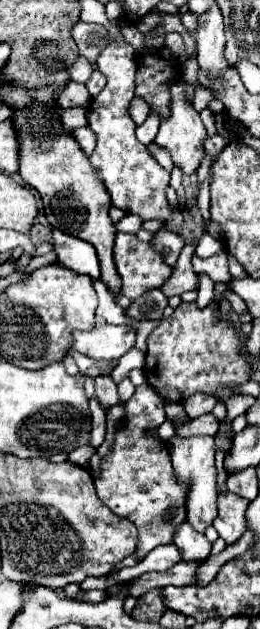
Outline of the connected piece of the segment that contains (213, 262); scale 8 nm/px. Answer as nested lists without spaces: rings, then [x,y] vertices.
[[[219,250],[215,256],[211,256],[207,260],[201,260],[201,258],[193,256],[193,270],[197,274],[207,274],[213,282],[229,284],[229,280],[231,280],[231,274],[227,270],[227,254],[225,254],[225,250]]]

